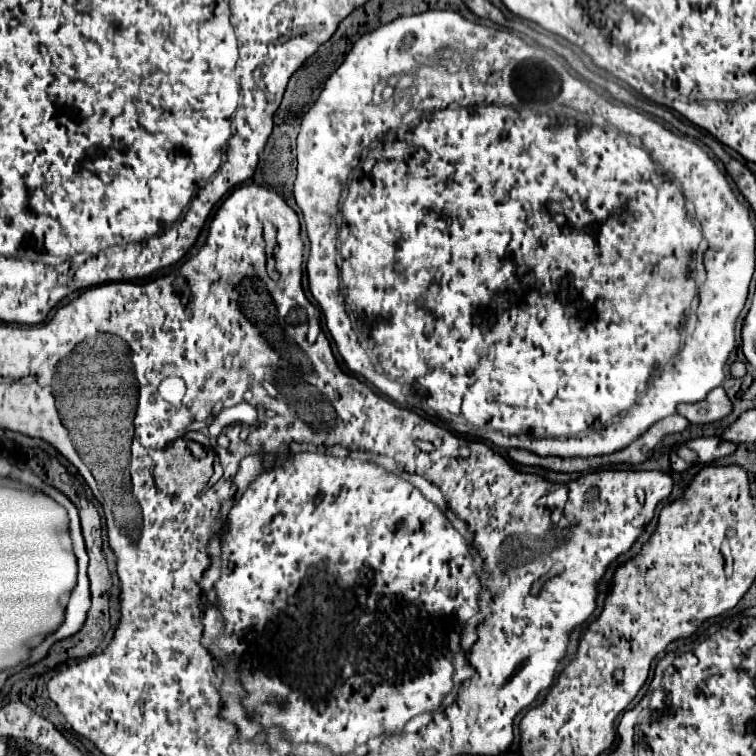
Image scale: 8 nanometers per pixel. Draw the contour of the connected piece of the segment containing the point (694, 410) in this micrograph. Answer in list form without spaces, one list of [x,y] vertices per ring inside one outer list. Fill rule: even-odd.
[[[715,387],[707,399],[699,403],[681,403],[677,407],[677,413],[683,415],[689,423],[713,423],[731,413],[731,401],[727,399],[723,387]]]

